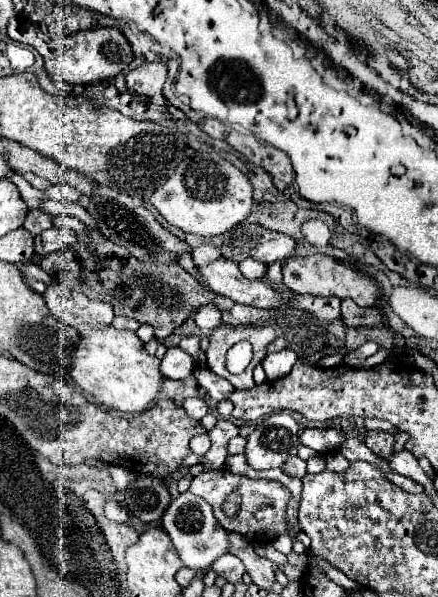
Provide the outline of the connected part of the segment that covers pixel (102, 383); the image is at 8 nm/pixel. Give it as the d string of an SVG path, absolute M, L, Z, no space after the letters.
M108 326L106 330L90 330L80 338L70 368L74 382L96 402L120 412L142 412L146 410L162 388L160 360L144 350L142 340L128 330L116 330Z

